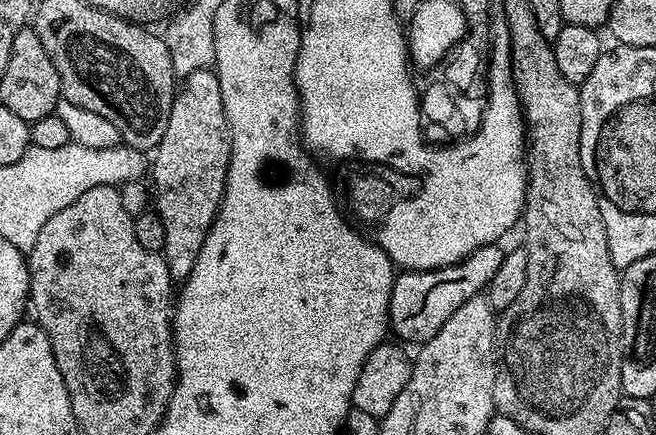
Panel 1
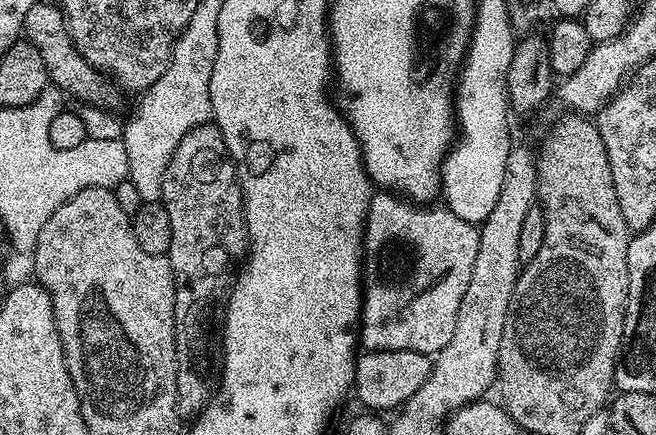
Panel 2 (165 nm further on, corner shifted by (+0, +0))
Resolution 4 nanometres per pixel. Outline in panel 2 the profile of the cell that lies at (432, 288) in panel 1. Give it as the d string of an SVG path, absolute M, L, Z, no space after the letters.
M380 190L373 195L368 207L368 219L364 221L364 239L362 241L362 307L360 310L359 343L370 352L389 352L390 350L414 350L435 354L441 352L454 338L454 326L458 322L458 314L462 306L462 294L466 294L466 286L470 286L470 274L474 271L474 258L478 258L478 242L480 229L475 224L458 218L447 206L421 206L391 190Z

